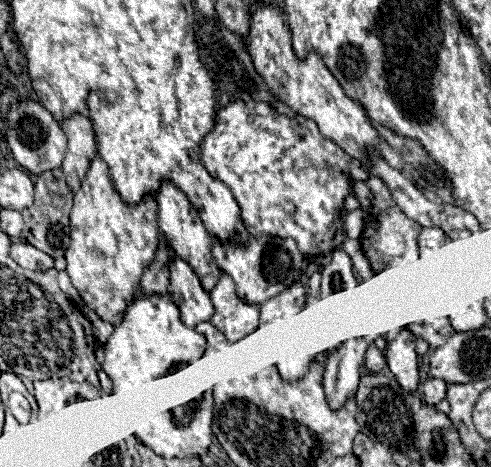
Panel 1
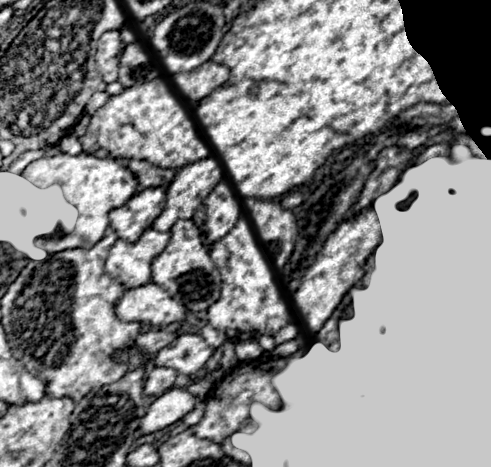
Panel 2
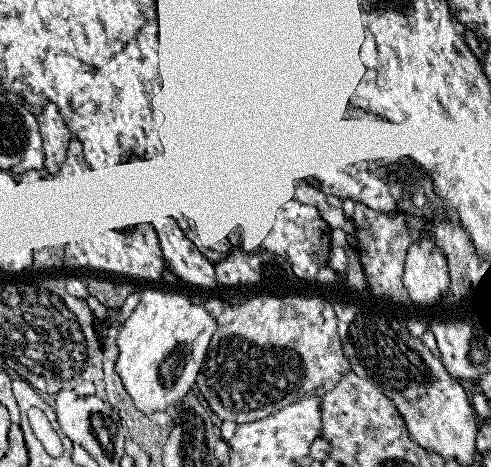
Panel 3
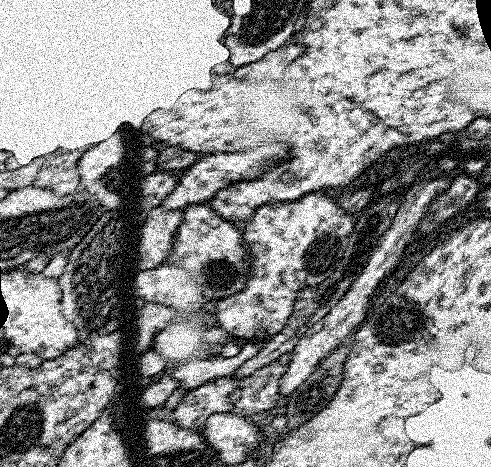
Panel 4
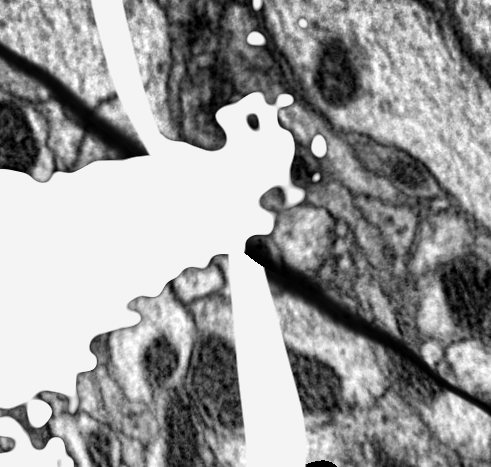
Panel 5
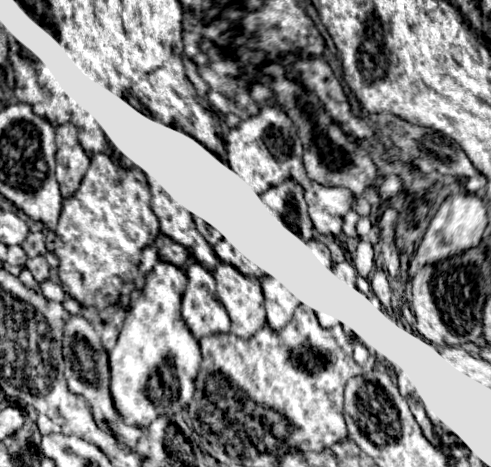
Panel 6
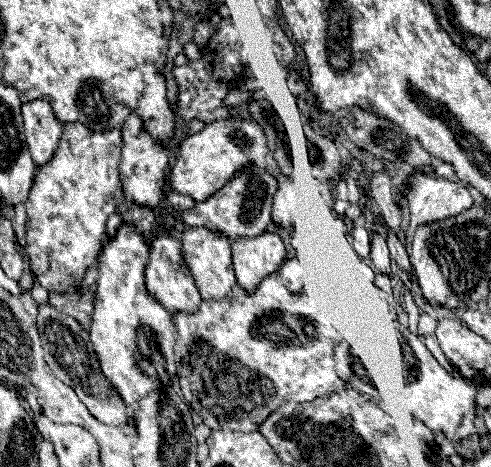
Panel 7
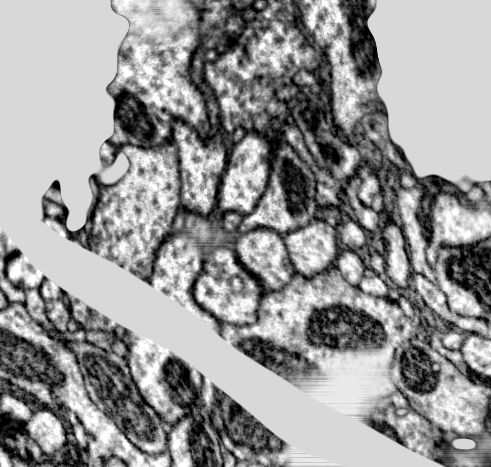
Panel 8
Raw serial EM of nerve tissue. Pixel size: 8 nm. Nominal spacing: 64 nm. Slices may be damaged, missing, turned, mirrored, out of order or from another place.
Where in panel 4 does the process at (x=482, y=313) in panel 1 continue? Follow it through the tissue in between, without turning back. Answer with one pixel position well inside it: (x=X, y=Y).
(x=233, y=438)

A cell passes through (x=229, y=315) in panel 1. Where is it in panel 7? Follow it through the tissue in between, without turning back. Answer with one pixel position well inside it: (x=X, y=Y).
(x=208, y=255)

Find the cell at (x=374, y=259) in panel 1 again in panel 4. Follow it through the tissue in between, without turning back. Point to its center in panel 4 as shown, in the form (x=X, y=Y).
(x=247, y=397)

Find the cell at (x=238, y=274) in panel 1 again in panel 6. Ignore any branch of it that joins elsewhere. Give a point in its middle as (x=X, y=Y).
(x=283, y=217)

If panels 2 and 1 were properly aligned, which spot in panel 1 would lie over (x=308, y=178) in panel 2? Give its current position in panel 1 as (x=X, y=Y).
(x=212, y=86)

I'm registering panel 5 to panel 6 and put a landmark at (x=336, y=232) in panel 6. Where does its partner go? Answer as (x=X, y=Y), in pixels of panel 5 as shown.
(x=311, y=257)

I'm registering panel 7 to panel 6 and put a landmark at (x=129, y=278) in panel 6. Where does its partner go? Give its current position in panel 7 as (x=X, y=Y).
(x=93, y=263)

